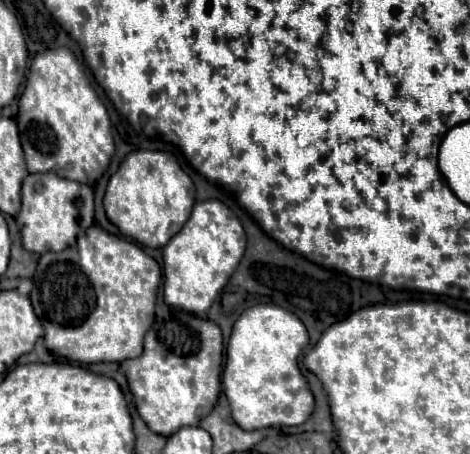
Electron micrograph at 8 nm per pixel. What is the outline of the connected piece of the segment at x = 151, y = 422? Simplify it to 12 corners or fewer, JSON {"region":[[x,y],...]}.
{"region":[[159,316],[121,362],[139,416],[171,436],[220,394],[221,328]]}

